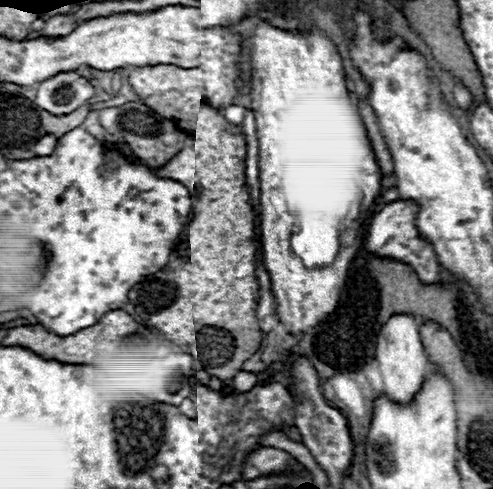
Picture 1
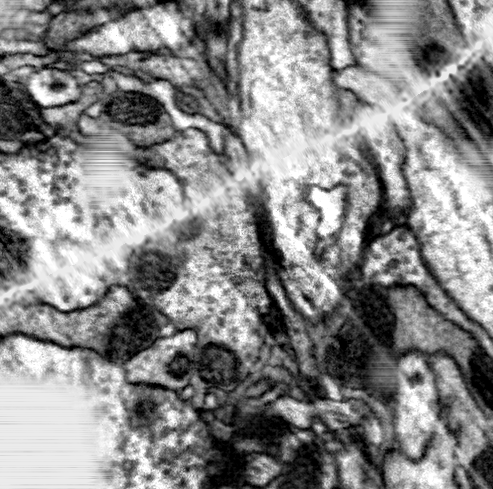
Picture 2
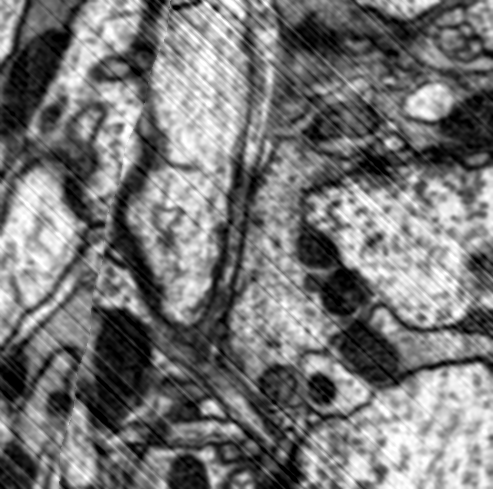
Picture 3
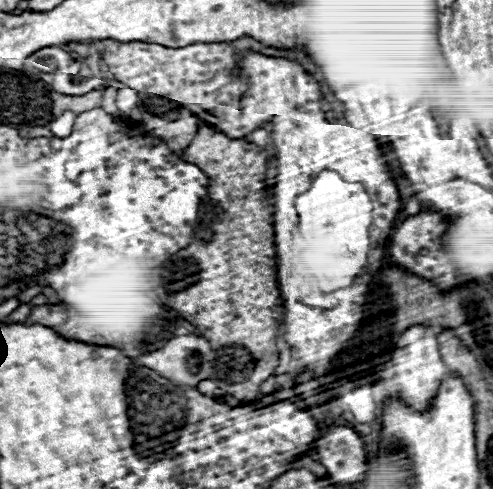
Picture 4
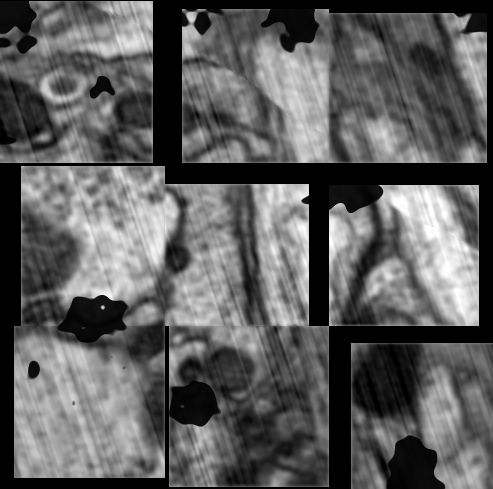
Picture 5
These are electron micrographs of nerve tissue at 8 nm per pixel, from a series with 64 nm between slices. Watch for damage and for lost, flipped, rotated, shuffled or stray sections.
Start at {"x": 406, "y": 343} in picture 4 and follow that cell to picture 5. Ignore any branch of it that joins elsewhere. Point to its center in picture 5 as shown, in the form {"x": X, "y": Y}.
{"x": 443, "y": 418}

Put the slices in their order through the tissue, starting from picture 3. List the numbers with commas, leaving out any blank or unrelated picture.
3, 2, 5, 1, 4

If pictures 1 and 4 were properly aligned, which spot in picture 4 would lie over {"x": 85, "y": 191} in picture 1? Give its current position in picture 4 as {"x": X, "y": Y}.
{"x": 103, "y": 174}

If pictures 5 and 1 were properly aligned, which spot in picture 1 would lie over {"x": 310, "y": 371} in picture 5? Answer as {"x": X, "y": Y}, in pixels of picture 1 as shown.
{"x": 293, "y": 348}

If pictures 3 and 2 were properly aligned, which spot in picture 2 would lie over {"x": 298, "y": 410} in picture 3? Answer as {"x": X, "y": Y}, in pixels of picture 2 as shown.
{"x": 198, "y": 390}

